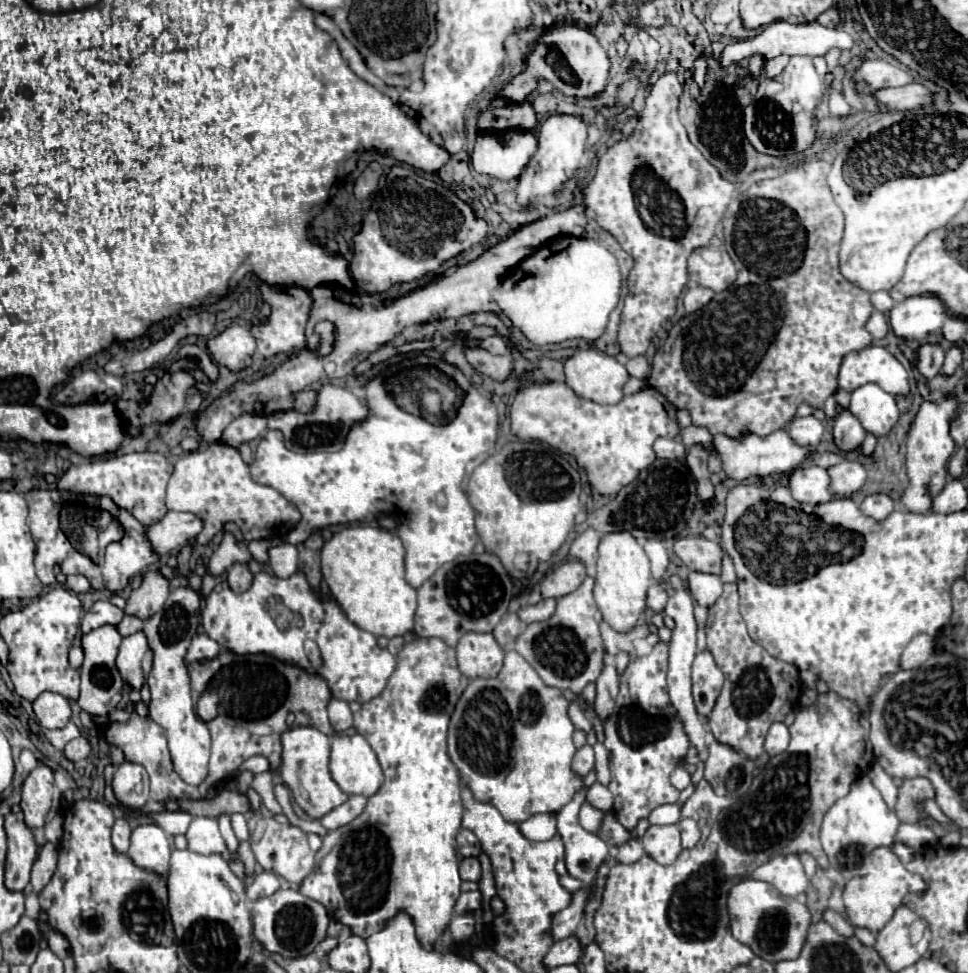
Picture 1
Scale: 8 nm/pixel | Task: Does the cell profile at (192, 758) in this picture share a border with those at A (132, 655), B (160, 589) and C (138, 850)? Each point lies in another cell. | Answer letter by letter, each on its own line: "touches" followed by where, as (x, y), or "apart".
A: touches (145, 637)
B: touches (161, 608)
C: apart

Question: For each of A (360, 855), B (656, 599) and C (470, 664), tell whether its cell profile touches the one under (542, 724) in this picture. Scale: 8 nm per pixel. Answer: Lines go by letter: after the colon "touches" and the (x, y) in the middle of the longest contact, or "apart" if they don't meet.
A: touches (447, 732)
B: apart
C: touches (489, 677)

